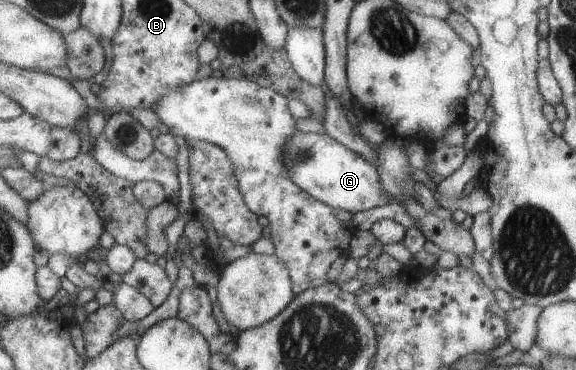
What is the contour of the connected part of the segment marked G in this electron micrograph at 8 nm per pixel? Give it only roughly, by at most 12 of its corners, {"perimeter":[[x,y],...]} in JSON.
{"perimeter":[[297,131],[283,163],[299,189],[353,214],[393,203],[376,166]]}

